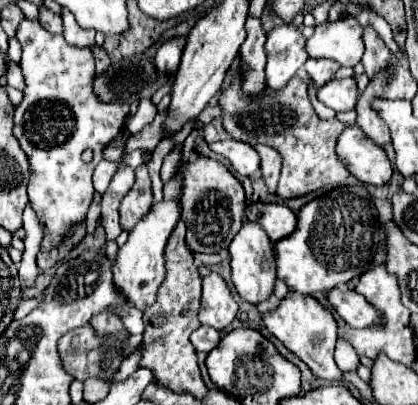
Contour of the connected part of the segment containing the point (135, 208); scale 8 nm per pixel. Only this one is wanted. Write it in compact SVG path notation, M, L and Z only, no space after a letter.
M142 164L136 168L136 182L130 188L130 192L120 202L120 226L122 230L130 232L134 224L138 224L138 218L146 216L152 208L152 188L150 188L150 176L148 168Z

